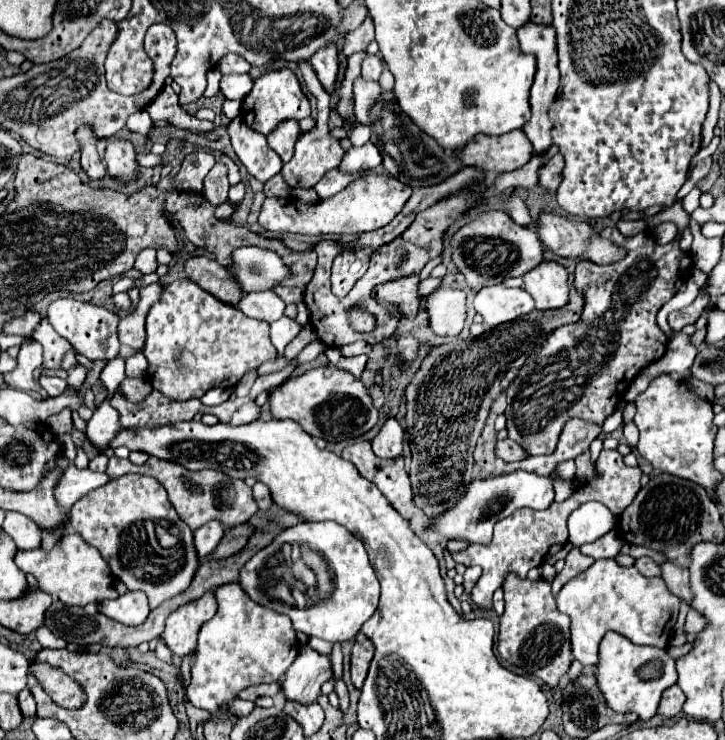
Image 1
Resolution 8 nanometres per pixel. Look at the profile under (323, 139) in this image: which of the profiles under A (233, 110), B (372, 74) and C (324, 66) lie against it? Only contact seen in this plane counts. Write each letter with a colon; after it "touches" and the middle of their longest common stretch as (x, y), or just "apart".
A: apart
B: apart
C: touches (318, 77)

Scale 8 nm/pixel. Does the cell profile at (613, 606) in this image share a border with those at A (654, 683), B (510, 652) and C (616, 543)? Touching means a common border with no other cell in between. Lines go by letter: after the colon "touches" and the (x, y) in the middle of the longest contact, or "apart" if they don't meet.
A: touches (625, 637)
B: touches (569, 625)
C: touches (603, 558)

